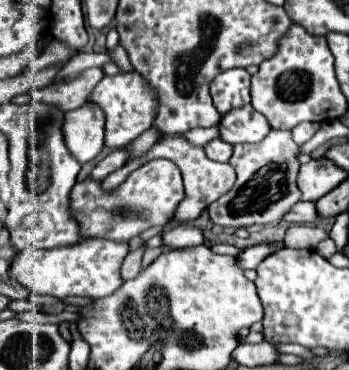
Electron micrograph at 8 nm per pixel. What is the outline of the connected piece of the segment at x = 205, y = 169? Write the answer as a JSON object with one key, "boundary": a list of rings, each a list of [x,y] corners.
{"boundary":[[[170,136],[170,138],[158,140],[154,144],[154,148],[146,156],[142,156],[140,160],[130,160],[120,170],[108,174],[102,180],[102,188],[104,190],[116,190],[130,176],[130,172],[134,172],[136,168],[140,168],[142,164],[146,164],[146,162],[150,162],[154,158],[168,158],[168,160],[172,160],[180,168],[180,172],[184,176],[184,200],[178,204],[176,214],[174,214],[174,220],[178,220],[178,222],[186,222],[186,220],[198,218],[206,206],[210,206],[214,200],[224,196],[234,186],[234,182],[236,182],[236,172],[232,170],[230,164],[220,164],[220,162],[208,160],[208,156],[204,154],[204,148],[190,144],[182,136]]]}

